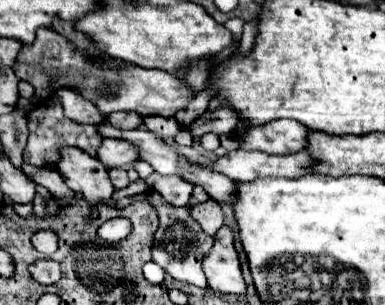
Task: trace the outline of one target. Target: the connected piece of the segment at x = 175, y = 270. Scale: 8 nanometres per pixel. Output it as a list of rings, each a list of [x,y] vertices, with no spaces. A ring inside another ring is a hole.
[[[195,187],[193,195],[191,195],[191,199],[189,199],[189,203],[185,207],[169,205],[157,191],[149,191],[145,197],[157,209],[157,215],[159,215],[159,229],[155,233],[155,243],[153,243],[153,261],[157,265],[161,265],[163,271],[169,273],[173,279],[207,289],[209,283],[205,279],[205,273],[203,273],[203,267],[201,267],[201,259],[205,259],[205,255],[211,251],[213,237],[205,235],[201,231],[201,225],[197,225],[197,221],[193,221],[193,217],[189,215],[189,207],[209,199],[209,195],[205,195],[205,189],[203,187]]]

